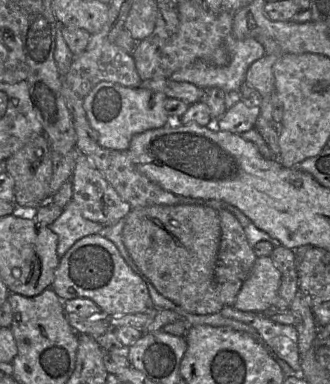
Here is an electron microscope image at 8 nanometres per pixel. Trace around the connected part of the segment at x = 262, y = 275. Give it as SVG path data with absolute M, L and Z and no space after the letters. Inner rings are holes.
M270 256L257 257L233 305L244 312L263 313L277 299L282 274Z

